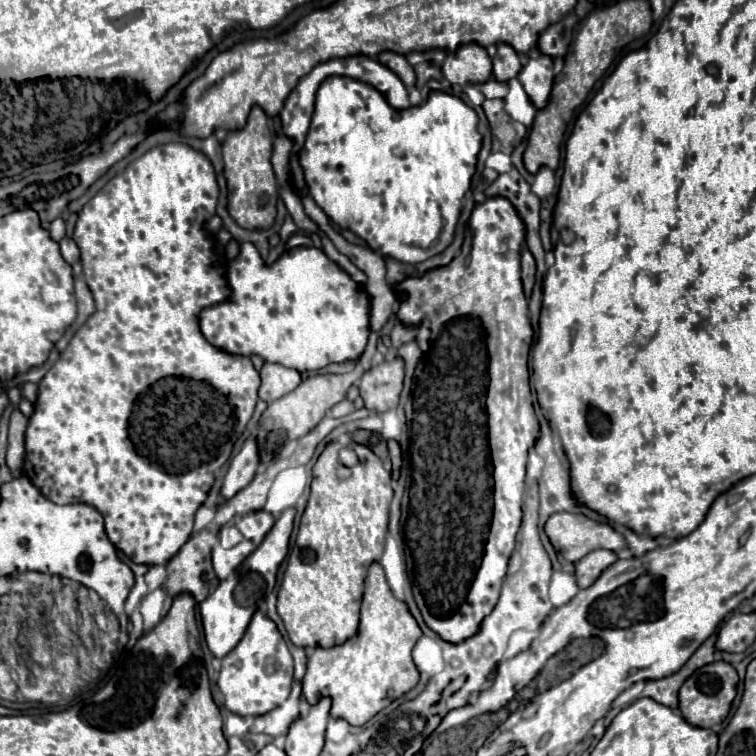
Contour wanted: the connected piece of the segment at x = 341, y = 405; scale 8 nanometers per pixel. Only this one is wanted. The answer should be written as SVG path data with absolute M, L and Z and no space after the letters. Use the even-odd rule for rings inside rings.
M342 400L342 402L338 402L332 410L330 410L330 414L334 416L334 418L342 418L342 416L348 416L350 412L354 412L354 404L350 402L350 400Z

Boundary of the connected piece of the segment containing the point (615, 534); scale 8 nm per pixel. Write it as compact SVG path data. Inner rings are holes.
M582 512L552 514L546 522L546 534L548 534L552 546L556 548L556 552L572 564L576 564L582 556L586 556L586 552L592 552L598 548L606 548L612 552L620 552L620 550L628 548L628 542L626 542L626 536L622 534L622 530L618 530L616 526L612 526L608 522L596 522L592 518L586 518Z

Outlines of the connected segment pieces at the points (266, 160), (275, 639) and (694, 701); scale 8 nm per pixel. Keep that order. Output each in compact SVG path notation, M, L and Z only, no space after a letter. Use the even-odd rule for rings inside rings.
M254 106L248 122L240 130L230 130L224 144L222 144L222 158L224 158L224 174L228 180L228 210L230 216L248 230L256 228L270 228L276 216L276 176L270 164L272 158L272 130L268 126L268 116L262 108ZM260 196L266 196L266 204L260 206Z
M256 612L238 646L222 658L218 688L226 698L226 708L240 716L258 716L280 706L292 686L292 656L276 624L262 612Z
M724 660L698 668L680 688L680 712L686 718L686 722L698 728L712 728L716 724L722 724L736 696L736 684L738 684L738 674L734 666L730 666Z

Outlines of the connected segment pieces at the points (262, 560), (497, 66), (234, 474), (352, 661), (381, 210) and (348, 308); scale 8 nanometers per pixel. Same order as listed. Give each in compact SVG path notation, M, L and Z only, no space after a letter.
M294 510L282 512L282 516L272 526L272 530L266 534L264 542L244 560L244 568L260 572L266 578L268 588L276 584L278 566L282 564L282 560L288 554L292 520L294 520Z
M500 44L498 46L498 52L492 58L492 64L494 64L494 78L498 82L508 82L510 78L516 78L520 68L522 68L520 56L508 44Z
M246 440L240 454L232 458L230 468L228 468L226 476L224 476L224 484L222 484L222 490L220 490L222 500L234 498L244 486L248 486L250 480L256 474L258 464L260 462L258 462L258 452L256 452L256 442Z
M374 562L368 568L358 632L342 646L314 650L302 678L302 698L308 704L316 704L320 698L330 696L332 718L344 718L352 726L364 726L390 702L418 684L420 676L412 662L412 648L420 636L422 632L416 620L406 604L394 598L382 566Z
M332 76L332 78L326 78L316 92L316 108L314 108L312 124L310 124L306 142L304 142L298 158L300 158L300 166L304 170L304 180L308 184L310 196L316 198L316 204L326 212L326 216L332 222L336 222L340 228L352 230L356 236L366 240L372 250L376 250L384 256L396 258L406 264L418 264L422 260L442 252L452 242L456 222L458 222L460 210L462 210L462 198L470 190L470 180L476 170L476 156L480 152L480 140L482 140L482 136L478 132L476 112L456 96L450 96L444 92L432 92L424 104L412 106L406 110L396 110L396 108L390 108L386 98L376 88L370 88L370 84L362 84L360 80L350 80L344 76Z
M246 242L240 248L240 256L230 262L226 278L232 288L228 302L204 308L200 312L200 330L216 348L222 348L230 354L258 354L266 362L296 368L298 372L320 370L330 362L348 362L362 356L370 334L368 294L322 250L306 246L292 248L284 252L272 266L264 266L258 250L250 242Z

